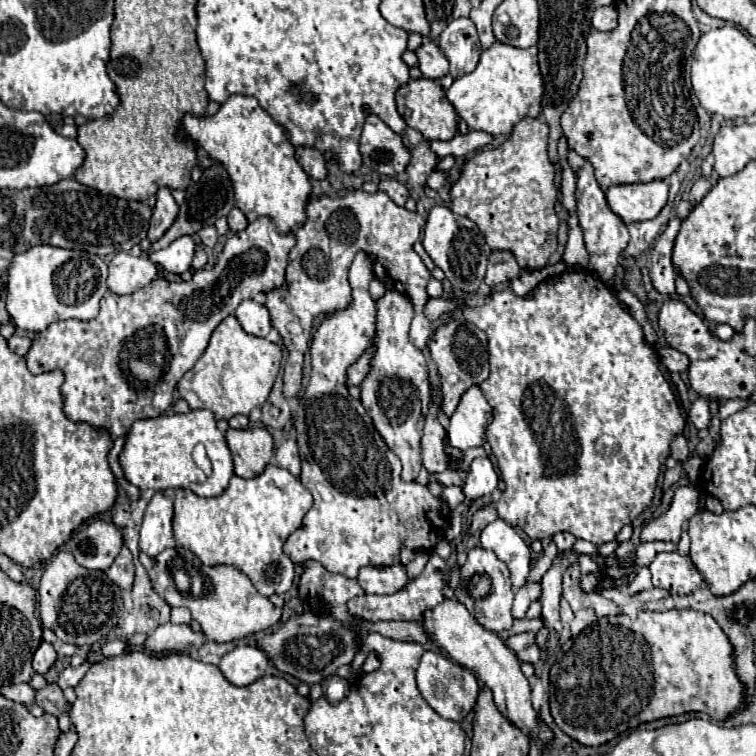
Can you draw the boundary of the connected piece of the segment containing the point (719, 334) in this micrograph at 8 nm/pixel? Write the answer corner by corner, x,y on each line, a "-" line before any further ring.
713,324
713,326
709,326
709,330
711,330
711,334
715,336
715,338
719,338
719,340
731,340
733,338
733,328
731,326
727,326
727,324

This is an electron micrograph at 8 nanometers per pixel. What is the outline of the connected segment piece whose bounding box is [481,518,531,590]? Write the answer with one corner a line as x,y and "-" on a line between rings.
501,518
487,524
481,532
481,546
493,550
497,558
507,564
513,590
519,590
531,568
531,548
515,532
515,528

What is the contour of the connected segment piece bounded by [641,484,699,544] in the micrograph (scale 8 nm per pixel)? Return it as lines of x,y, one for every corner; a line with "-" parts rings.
681,486
675,490
675,496
671,500
671,506
665,514
651,520
641,530
641,542
653,542
653,540
667,540
677,544
683,532
683,526
687,520
699,510
699,490
691,486

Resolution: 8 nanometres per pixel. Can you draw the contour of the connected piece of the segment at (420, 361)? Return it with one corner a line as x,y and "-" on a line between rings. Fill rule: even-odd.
387,290
375,300
375,308
377,332
371,340
371,368
361,382
361,404
369,412
375,430
381,434
389,450
401,460
401,480
413,482
423,468
419,456
419,436
423,434
421,428
425,420
425,402
429,396
427,362
421,350
417,350
409,340
409,324
413,318
411,300
397,290

